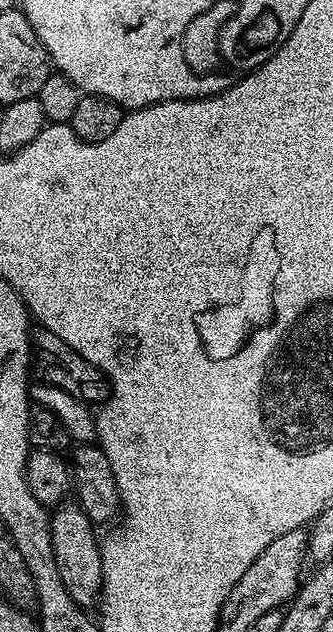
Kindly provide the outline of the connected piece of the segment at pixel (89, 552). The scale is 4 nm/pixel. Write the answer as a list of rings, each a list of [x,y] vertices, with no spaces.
[[[62,504],[50,514],[52,553],[56,555],[56,568],[60,568],[60,580],[68,588],[68,596],[83,608],[97,603],[102,587],[102,547],[99,535],[94,535],[95,523],[77,504]]]

